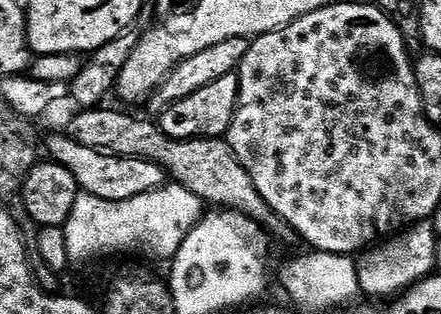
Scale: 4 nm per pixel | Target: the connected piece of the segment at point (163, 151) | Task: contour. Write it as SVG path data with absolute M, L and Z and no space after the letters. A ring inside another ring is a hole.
M97 107L77 112L77 117L69 123L67 136L82 147L90 147L99 153L114 153L117 157L141 157L160 166L175 184L194 191L209 206L231 209L256 222L261 230L273 233L280 241L296 241L297 233L279 217L262 199L254 181L238 163L234 151L227 140L218 137L193 137L191 141L174 141L167 137L155 124L139 121L128 113L119 113L109 107Z

